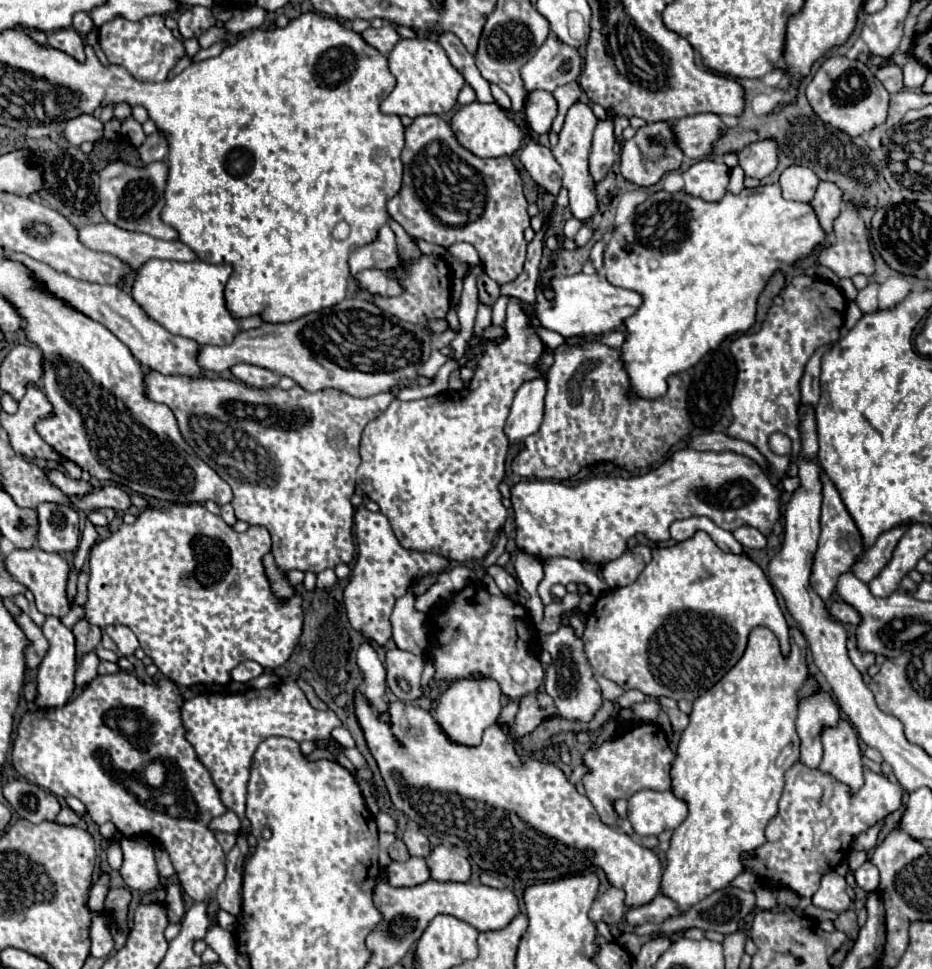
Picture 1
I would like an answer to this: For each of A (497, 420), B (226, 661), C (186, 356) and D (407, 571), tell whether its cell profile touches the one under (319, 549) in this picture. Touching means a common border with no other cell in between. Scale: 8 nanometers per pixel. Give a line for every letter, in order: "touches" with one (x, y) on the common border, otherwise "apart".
A: touches (360, 439)
B: touches (269, 533)
C: touches (173, 374)
D: touches (353, 532)

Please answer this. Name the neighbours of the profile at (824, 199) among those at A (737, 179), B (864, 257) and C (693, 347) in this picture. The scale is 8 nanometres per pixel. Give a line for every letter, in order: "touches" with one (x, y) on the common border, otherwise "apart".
A: apart
B: touches (835, 219)
C: touches (818, 220)

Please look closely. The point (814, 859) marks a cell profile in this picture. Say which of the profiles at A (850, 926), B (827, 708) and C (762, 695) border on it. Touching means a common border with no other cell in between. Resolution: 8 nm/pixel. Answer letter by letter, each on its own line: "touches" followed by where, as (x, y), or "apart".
A: apart
B: touches (808, 766)
C: touches (771, 819)

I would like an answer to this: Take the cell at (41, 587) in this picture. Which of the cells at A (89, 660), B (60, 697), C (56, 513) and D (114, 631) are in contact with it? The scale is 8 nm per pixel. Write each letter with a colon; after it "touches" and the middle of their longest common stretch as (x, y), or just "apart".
A: apart
B: touches (53, 616)
C: touches (51, 552)
D: apart

